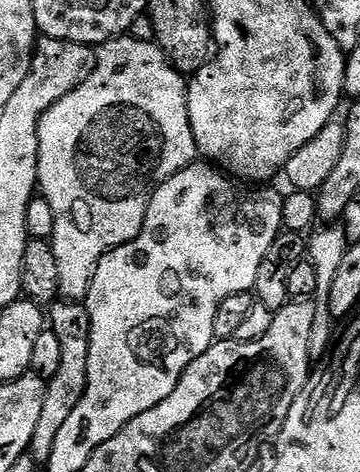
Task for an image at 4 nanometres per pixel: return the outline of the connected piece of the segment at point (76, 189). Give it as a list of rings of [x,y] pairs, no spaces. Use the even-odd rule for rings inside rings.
[[[124,34],[98,45],[94,49],[93,60],[93,67],[88,71],[85,82],[81,82],[81,86],[77,86],[69,94],[65,94],[65,98],[61,98],[56,104],[49,106],[49,110],[45,110],[39,123],[39,182],[37,188],[47,199],[49,206],[53,206],[55,225],[50,241],[53,246],[53,254],[57,254],[57,270],[61,277],[59,294],[60,297],[80,302],[87,299],[87,291],[93,282],[93,274],[97,270],[99,259],[106,252],[120,248],[133,238],[137,238],[137,234],[145,222],[145,214],[153,194],[166,180],[173,178],[173,174],[177,174],[183,168],[188,168],[197,160],[195,135],[191,129],[191,119],[187,109],[188,81],[185,79],[184,73],[179,72],[171,65],[171,61],[168,60],[158,44],[135,40],[130,34]]]

